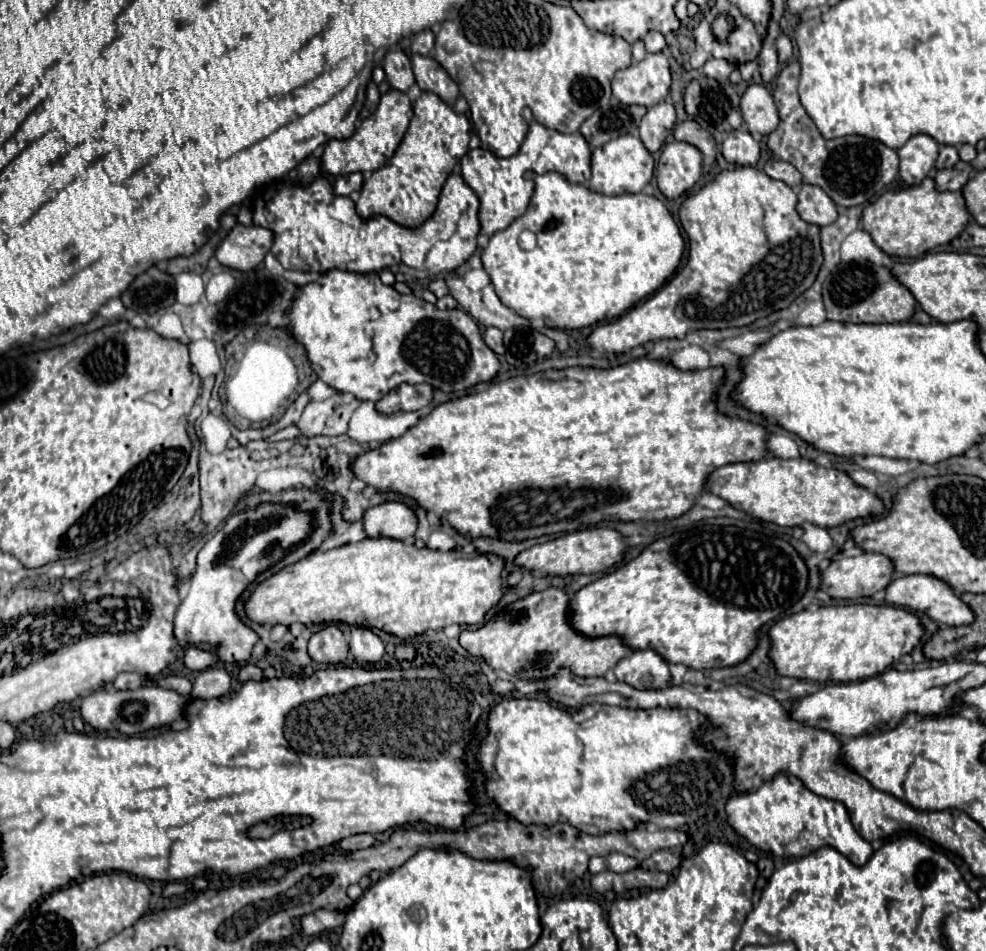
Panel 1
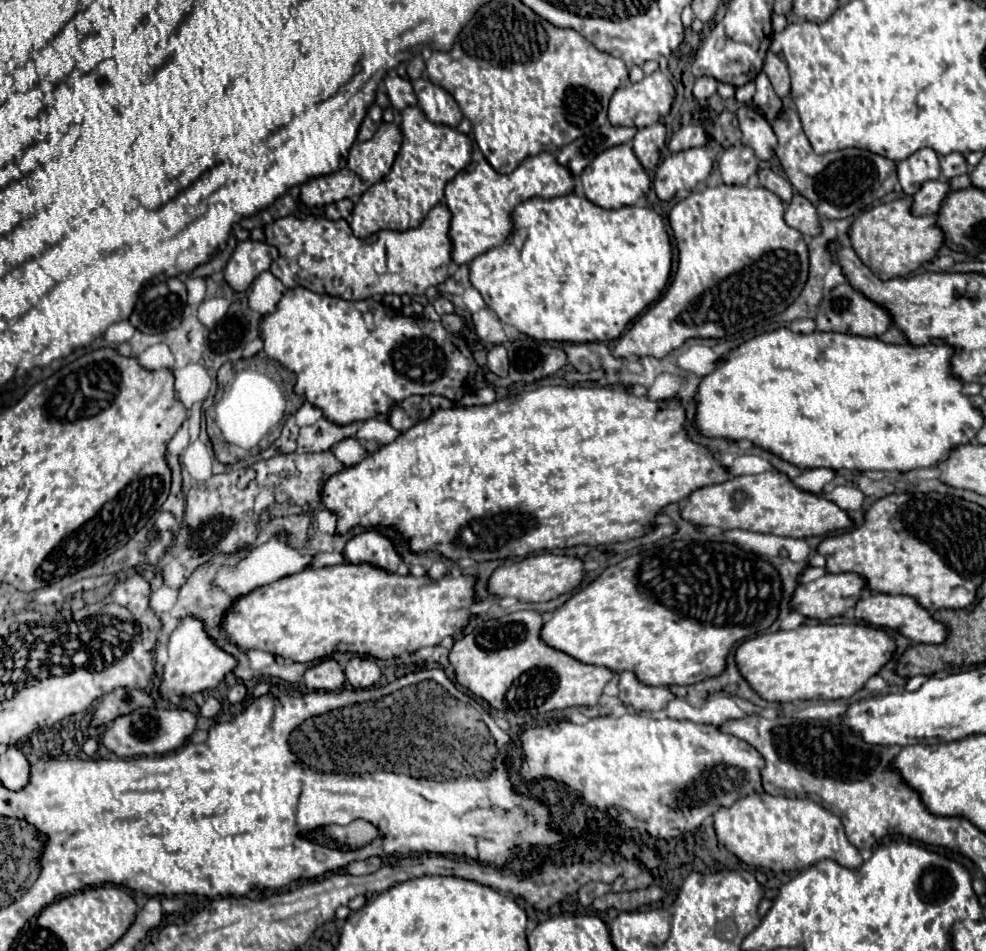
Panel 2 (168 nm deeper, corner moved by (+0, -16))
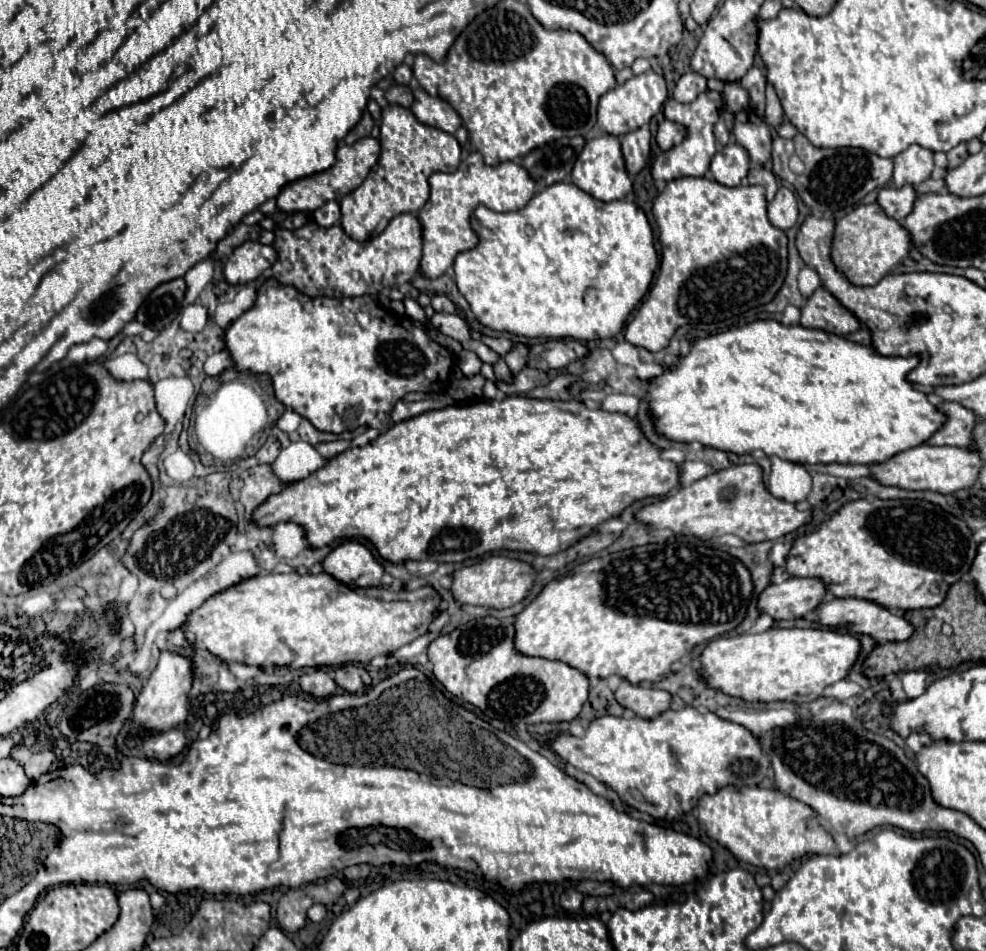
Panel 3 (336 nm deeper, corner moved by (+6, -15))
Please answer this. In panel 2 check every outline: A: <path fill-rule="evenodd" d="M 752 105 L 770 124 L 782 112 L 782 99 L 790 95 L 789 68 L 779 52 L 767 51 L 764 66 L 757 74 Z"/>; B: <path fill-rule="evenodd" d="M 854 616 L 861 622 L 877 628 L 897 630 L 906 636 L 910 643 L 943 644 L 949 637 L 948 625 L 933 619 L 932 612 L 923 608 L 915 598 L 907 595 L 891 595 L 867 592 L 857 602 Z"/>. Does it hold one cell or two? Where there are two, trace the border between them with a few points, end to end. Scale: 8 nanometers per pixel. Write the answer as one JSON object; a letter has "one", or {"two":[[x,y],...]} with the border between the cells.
{"A":{"two":[[761,71],[768,77],[773,89],[782,98]]},"B":"one"}

